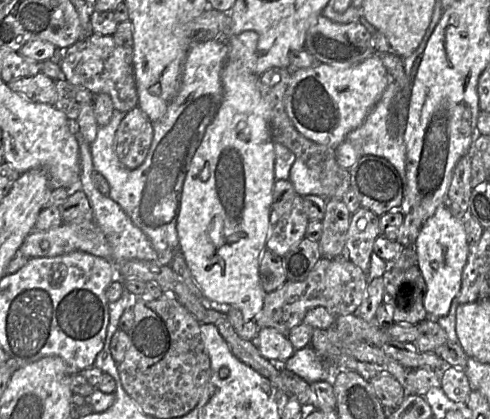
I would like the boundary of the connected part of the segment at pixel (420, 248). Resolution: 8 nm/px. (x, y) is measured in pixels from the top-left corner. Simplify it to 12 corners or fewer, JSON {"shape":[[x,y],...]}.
{"shape":[[444,203],[414,244],[429,317],[460,292],[469,246]]}

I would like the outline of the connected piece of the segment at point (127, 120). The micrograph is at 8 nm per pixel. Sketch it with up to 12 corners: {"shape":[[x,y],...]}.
{"shape":[[139,108],[125,113],[114,140],[128,169],[146,159],[154,125]]}

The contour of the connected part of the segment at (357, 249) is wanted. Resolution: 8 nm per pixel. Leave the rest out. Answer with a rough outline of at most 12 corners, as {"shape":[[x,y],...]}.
{"shape":[[362,206],[351,215],[345,257],[366,275],[379,216]]}

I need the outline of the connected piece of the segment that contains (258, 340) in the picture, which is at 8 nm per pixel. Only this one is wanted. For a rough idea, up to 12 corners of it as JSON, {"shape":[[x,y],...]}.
{"shape":[[259,328],[253,342],[261,355],[282,364],[296,351],[286,335]]}

